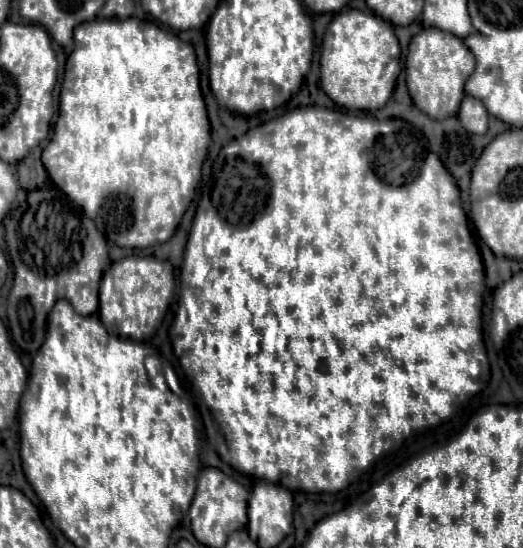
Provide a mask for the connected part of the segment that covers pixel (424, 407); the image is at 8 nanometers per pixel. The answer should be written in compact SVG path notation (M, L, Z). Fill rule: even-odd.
M319 106L300 107L287 112L279 117L267 121L257 128L251 128L247 134L255 134L255 136L241 136L235 142L229 142L227 146L221 148L219 158L215 162L215 166L205 164L205 172L215 172L217 182L213 188L213 194L210 196L209 191L202 194L199 206L197 208L189 236L187 236L187 246L185 246L185 258L181 266L181 300L183 300L183 308L179 308L179 312L175 315L173 325L170 329L170 340L175 352L175 356L179 358L181 367L186 377L190 380L193 388L194 396L205 426L206 435L209 443L219 452L219 456L223 458L223 462L227 462L229 466L233 466L237 472L255 476L255 478L263 478L267 482L273 484L281 484L287 490L305 490L305 492L339 492L347 487L349 483L360 476L360 474L374 463L380 456L384 454L384 442L393 439L393 434L403 434L407 436L409 432L415 428L423 428L429 424L437 424L443 418L451 416L453 408L458 406L463 398L471 397L480 392L481 385L484 383L484 374L490 374L488 359L482 338L482 322L481 311L483 306L482 293L485 288L485 270L482 262L480 250L474 241L470 224L463 208L461 208L461 196L459 196L459 188L455 184L455 180L451 178L451 174L445 170L445 166L441 164L437 154L429 154L425 158L423 164L423 174L419 174L419 178L411 184L403 184L403 186L383 186L383 182L379 182L379 178L375 178L371 166L369 166L369 148L375 142L377 136L381 134L391 134L393 130L393 119L378 120L370 115L352 115L337 110L331 110ZM207 228L213 230L213 234L207 232Z

